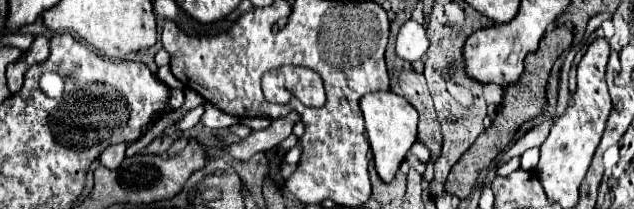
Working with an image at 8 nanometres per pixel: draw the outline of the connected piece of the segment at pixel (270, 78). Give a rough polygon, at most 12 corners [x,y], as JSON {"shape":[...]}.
{"shape":[[303,66],[263,74],[273,104],[291,96],[305,106],[325,104],[321,76]]}

